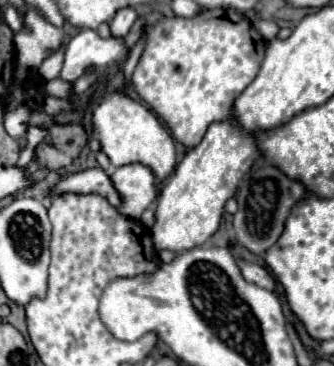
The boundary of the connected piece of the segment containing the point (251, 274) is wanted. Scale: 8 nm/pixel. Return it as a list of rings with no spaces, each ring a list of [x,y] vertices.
[[[237,260],[239,262],[239,268],[245,276],[245,280],[265,288],[265,290],[275,290],[277,288],[277,280],[271,276],[271,272],[261,266],[261,264],[255,264],[255,262],[247,262],[247,260]]]

